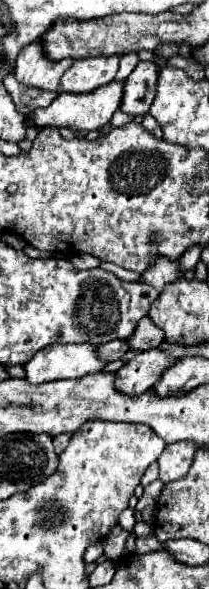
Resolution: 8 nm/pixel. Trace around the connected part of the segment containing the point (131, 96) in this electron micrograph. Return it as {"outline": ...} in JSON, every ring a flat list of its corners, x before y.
{"outline":[[139,62,137,68,131,72,131,76,125,80,121,110,133,116,149,112,149,106,153,104,157,90,157,76,159,66,155,62]]}

